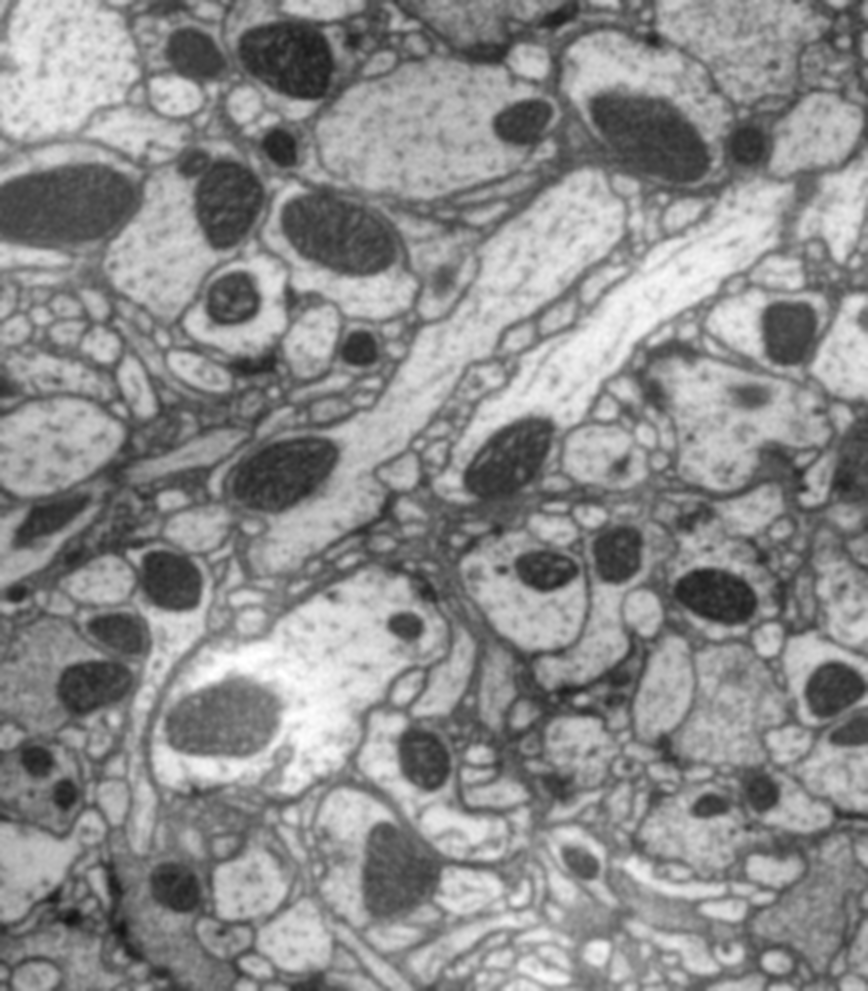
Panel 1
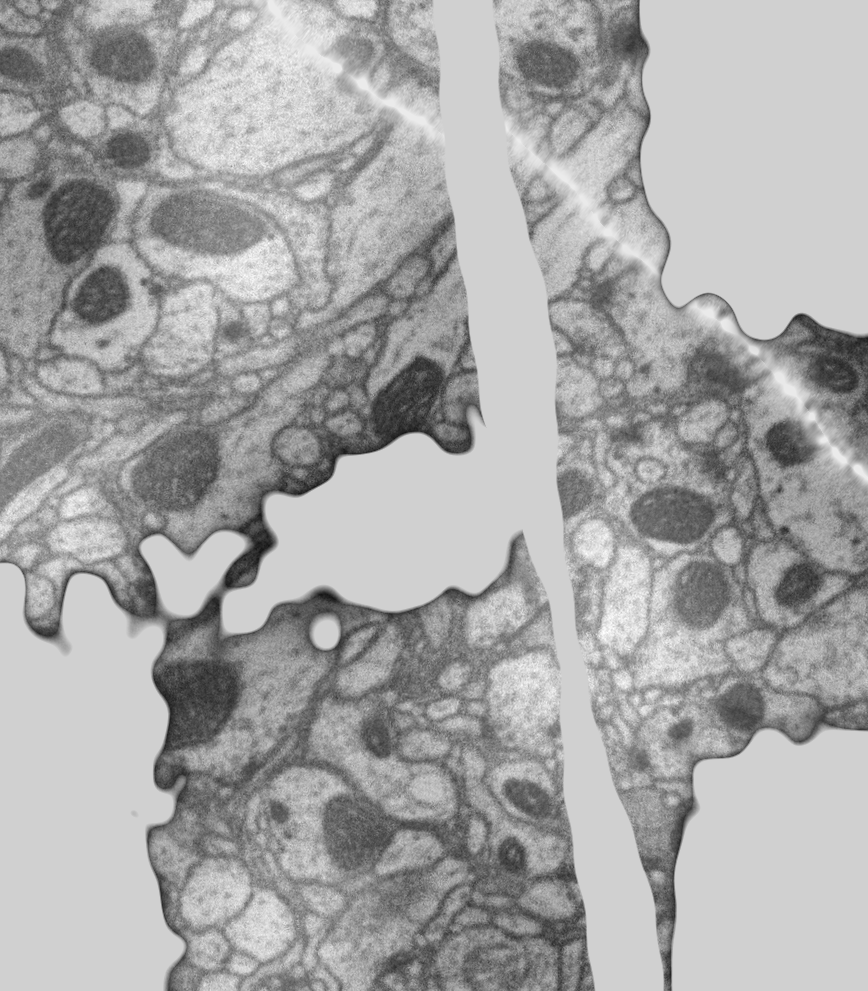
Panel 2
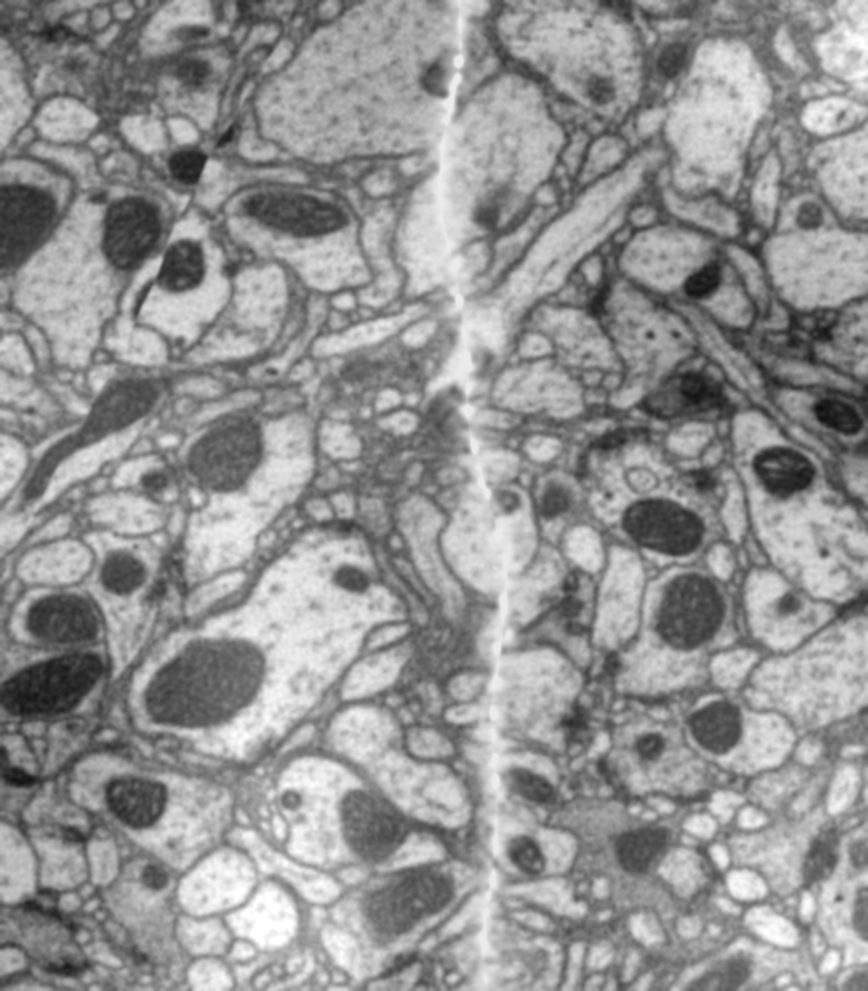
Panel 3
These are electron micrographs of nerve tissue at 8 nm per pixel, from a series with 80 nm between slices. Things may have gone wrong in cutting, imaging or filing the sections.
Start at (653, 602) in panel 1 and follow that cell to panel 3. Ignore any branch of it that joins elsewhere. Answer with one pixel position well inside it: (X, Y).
(582, 545)

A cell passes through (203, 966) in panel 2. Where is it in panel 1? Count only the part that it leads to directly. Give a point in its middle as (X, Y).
(224, 941)

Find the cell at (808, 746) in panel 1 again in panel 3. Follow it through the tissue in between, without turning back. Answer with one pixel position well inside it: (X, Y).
(731, 667)

